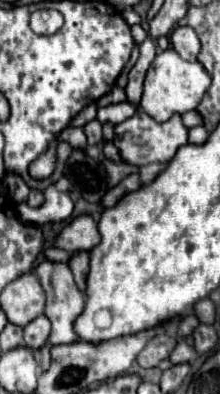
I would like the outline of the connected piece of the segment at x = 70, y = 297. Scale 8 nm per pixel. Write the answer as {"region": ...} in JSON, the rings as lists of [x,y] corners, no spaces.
{"region":[[[44,259],[44,261],[40,261],[40,263],[36,265],[34,273],[38,275],[38,279],[40,279],[40,283],[42,283],[44,291],[46,291],[46,311],[44,311],[44,313],[46,313],[46,317],[52,321],[50,339],[48,339],[48,343],[46,343],[44,349],[42,349],[42,369],[48,369],[48,365],[50,365],[48,349],[50,349],[52,345],[78,341],[72,323],[74,323],[74,319],[76,319],[76,317],[82,313],[82,309],[84,309],[84,295],[82,295],[82,291],[76,287],[74,275],[72,275],[68,263],[54,263],[54,261]]]}

